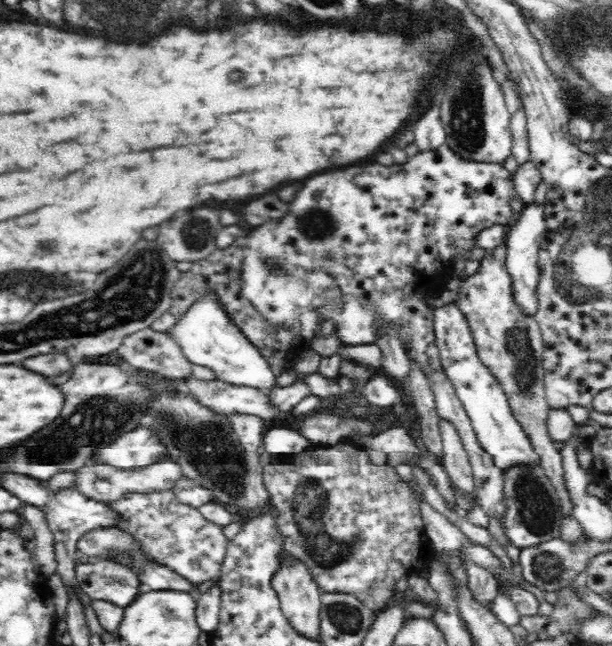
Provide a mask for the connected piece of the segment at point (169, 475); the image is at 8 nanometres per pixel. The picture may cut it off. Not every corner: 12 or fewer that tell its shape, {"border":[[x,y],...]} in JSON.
{"border":[[166,458],[127,471],[89,462],[75,486],[106,503],[126,492],[172,489],[180,466]]}

